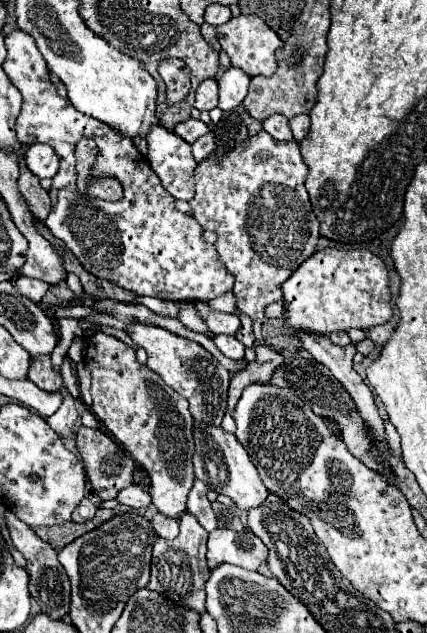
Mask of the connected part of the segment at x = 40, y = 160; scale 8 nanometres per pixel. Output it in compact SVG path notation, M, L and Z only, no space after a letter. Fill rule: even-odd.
M30 145L24 161L28 169L40 179L54 177L58 171L58 157L50 145Z

